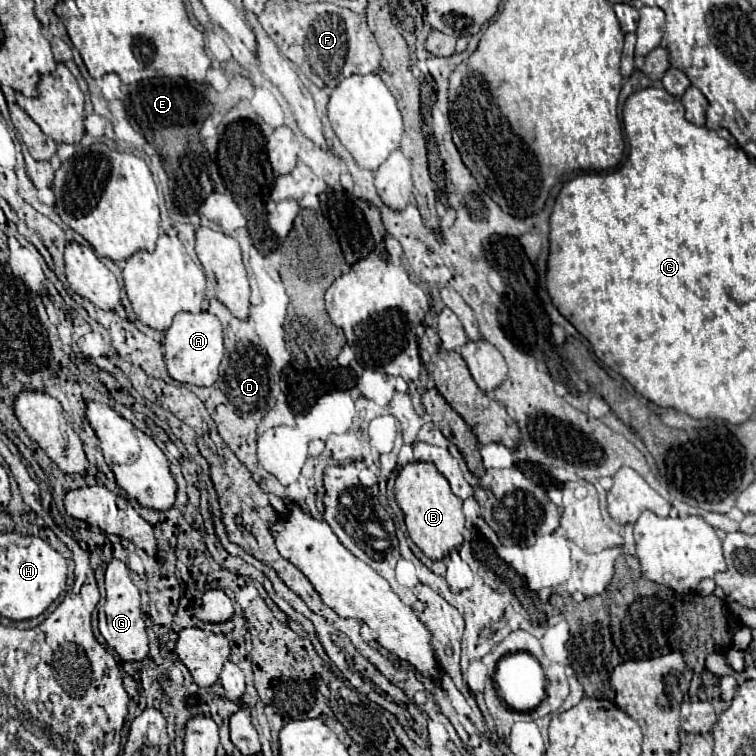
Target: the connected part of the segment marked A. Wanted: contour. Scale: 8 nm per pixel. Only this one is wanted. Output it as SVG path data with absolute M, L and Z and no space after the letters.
M180 312L174 316L172 326L166 330L164 340L164 362L168 374L182 384L194 386L212 386L218 378L218 366L224 356L224 342L222 342L222 326L220 320L210 312Z

